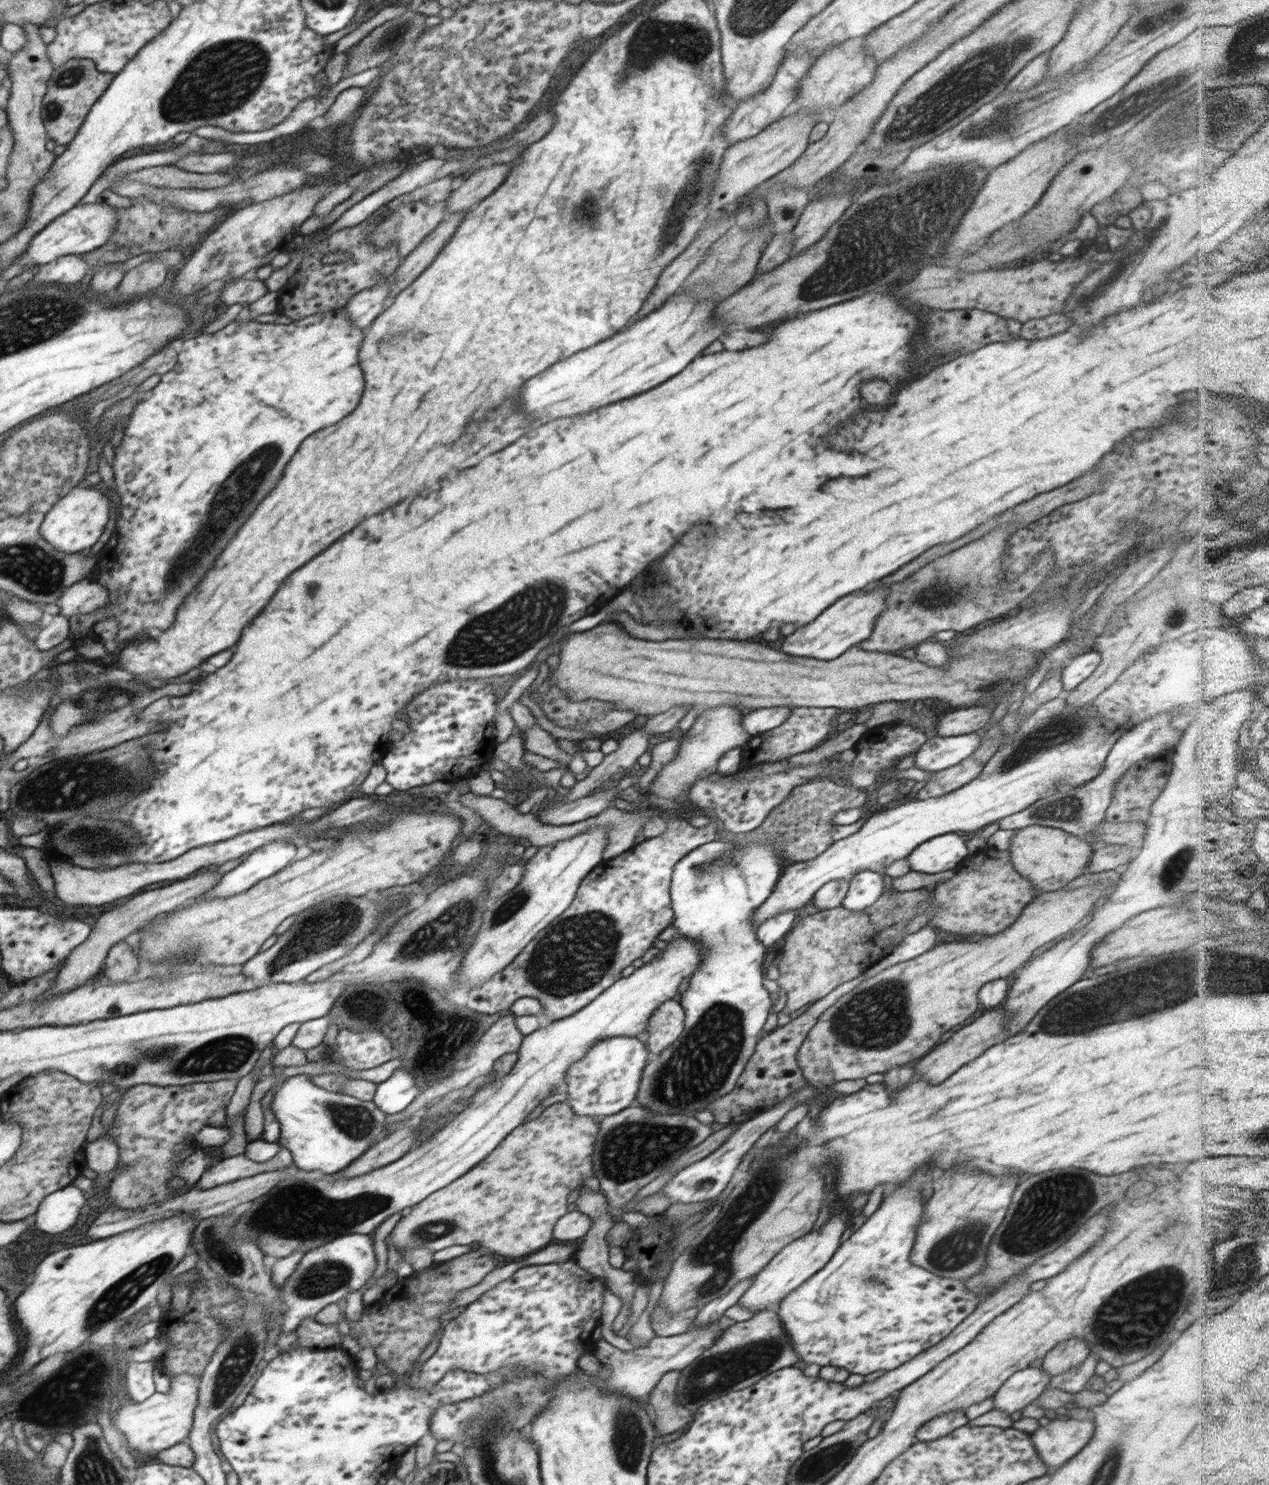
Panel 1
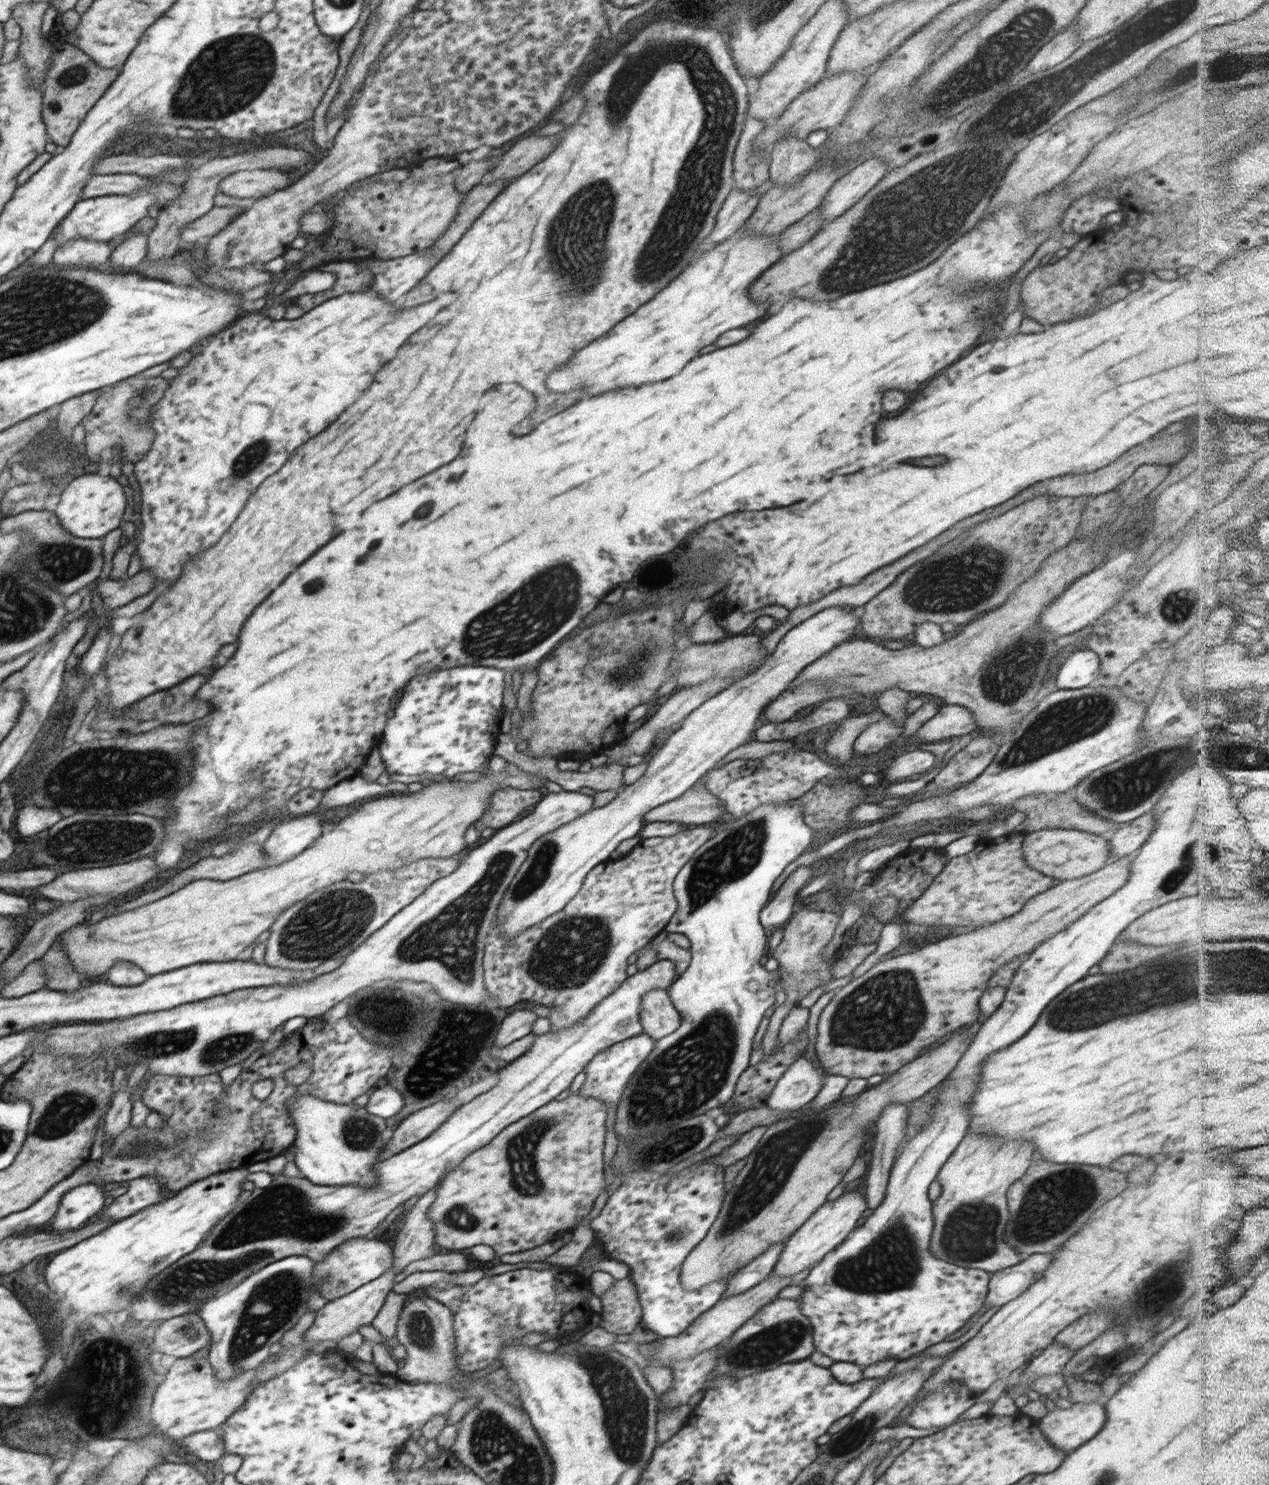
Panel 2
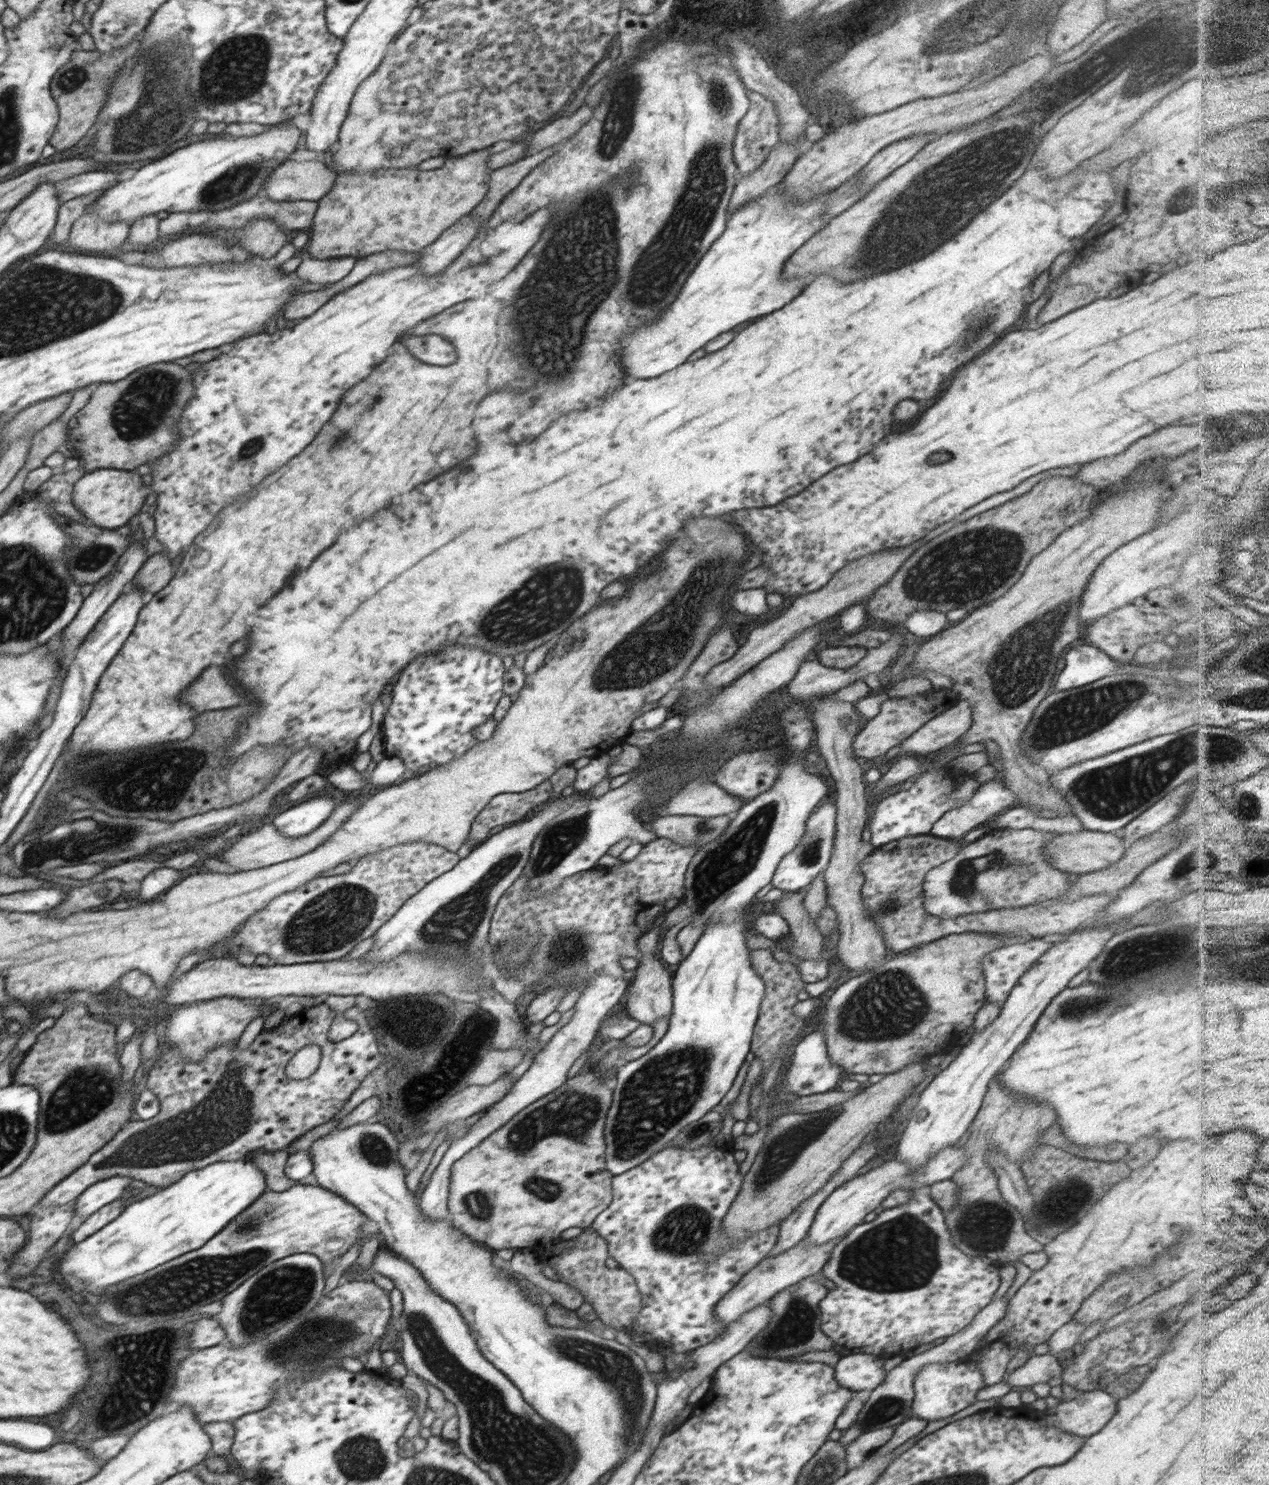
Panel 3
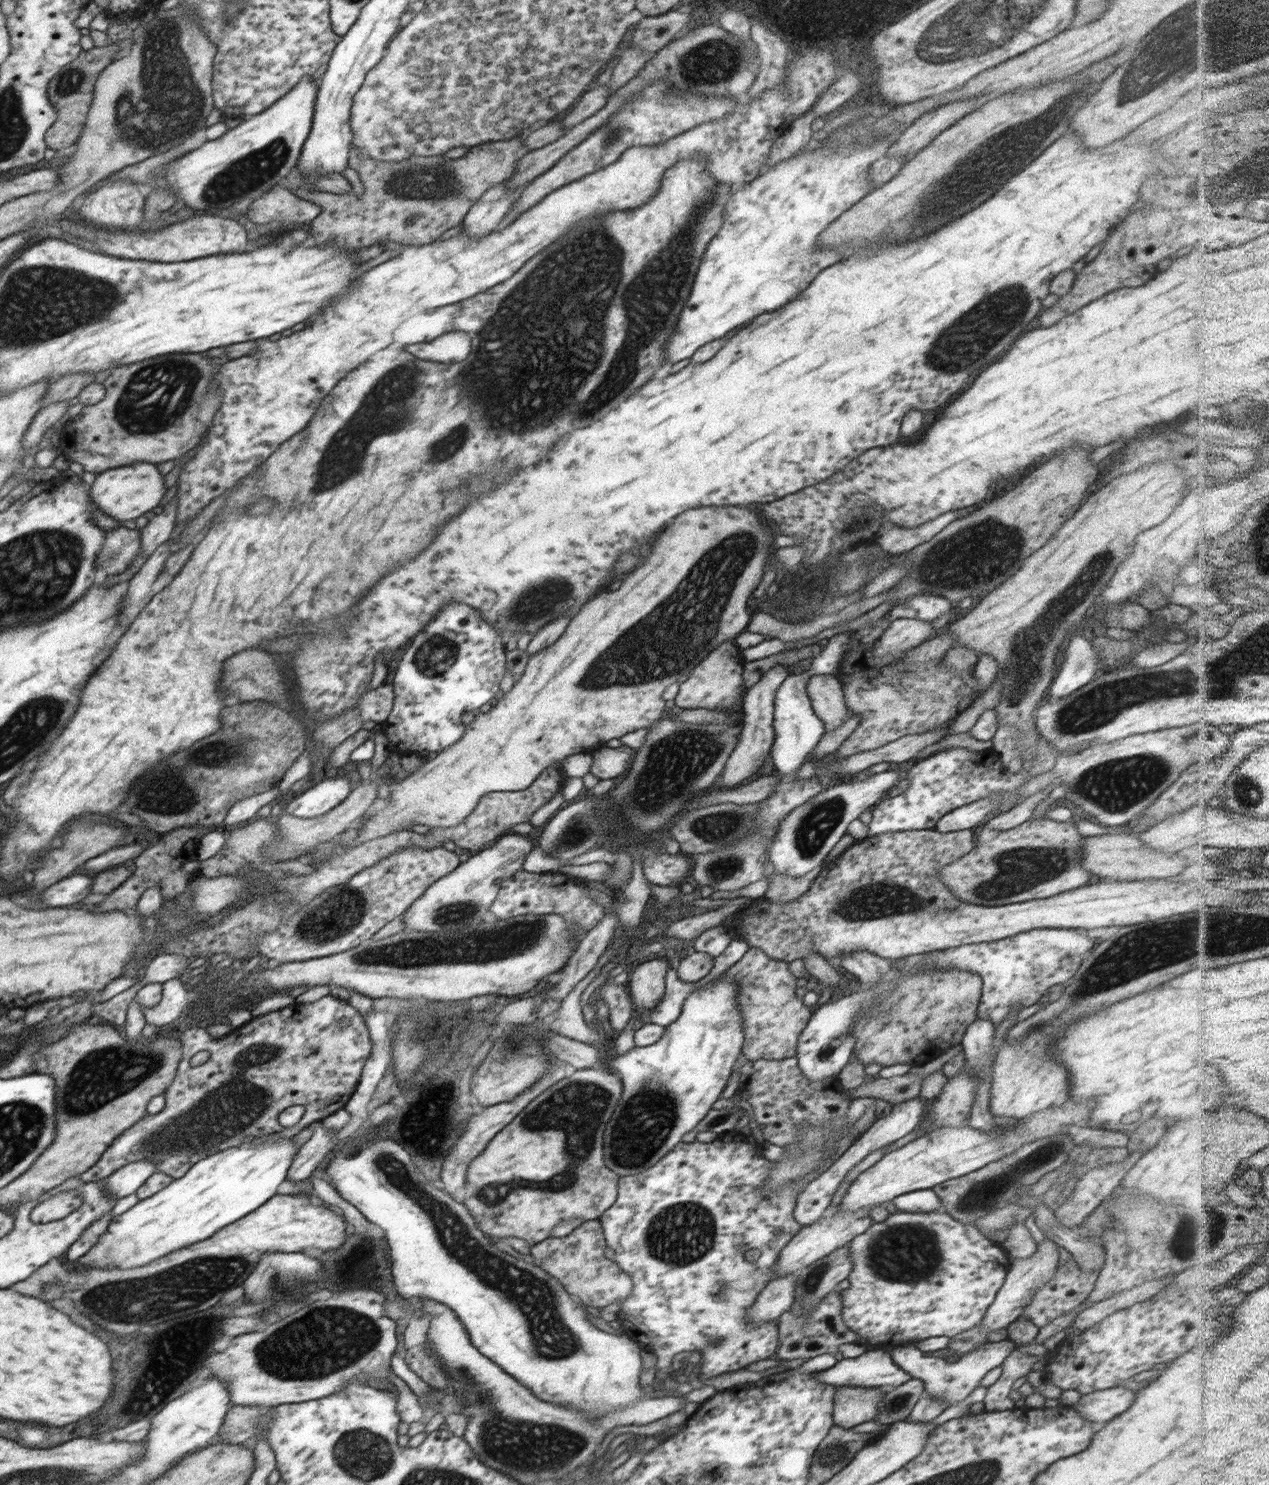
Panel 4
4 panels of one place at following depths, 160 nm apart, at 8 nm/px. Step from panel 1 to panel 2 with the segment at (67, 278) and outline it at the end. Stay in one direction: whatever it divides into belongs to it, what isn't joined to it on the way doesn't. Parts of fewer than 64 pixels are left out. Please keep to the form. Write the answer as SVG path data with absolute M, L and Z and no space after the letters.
M77 238L58 246L50 263L60 267L96 268L109 260L111 252L108 242Z

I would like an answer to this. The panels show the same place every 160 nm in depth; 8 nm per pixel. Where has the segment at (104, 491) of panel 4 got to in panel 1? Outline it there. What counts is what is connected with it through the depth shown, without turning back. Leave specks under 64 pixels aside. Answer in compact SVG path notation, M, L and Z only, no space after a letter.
M82 485L74 487L68 495L58 500L52 510L45 515L45 520L40 526L40 535L49 542L56 551L62 553L82 553L90 549L103 534L109 521L109 512L112 502L106 492L101 492L98 486L88 487Z

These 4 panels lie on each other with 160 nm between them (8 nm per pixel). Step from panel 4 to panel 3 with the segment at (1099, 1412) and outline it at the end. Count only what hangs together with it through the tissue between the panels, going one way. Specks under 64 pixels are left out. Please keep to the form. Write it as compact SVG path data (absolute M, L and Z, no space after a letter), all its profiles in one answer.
M1096 1389L1048 1408L1045 1420L1064 1432L1089 1437L1110 1422L1116 1409L1117 1400L1105 1390Z

